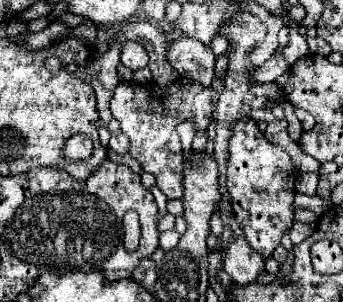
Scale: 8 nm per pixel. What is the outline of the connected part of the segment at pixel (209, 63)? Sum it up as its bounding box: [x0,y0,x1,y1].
[165,36,215,86]

